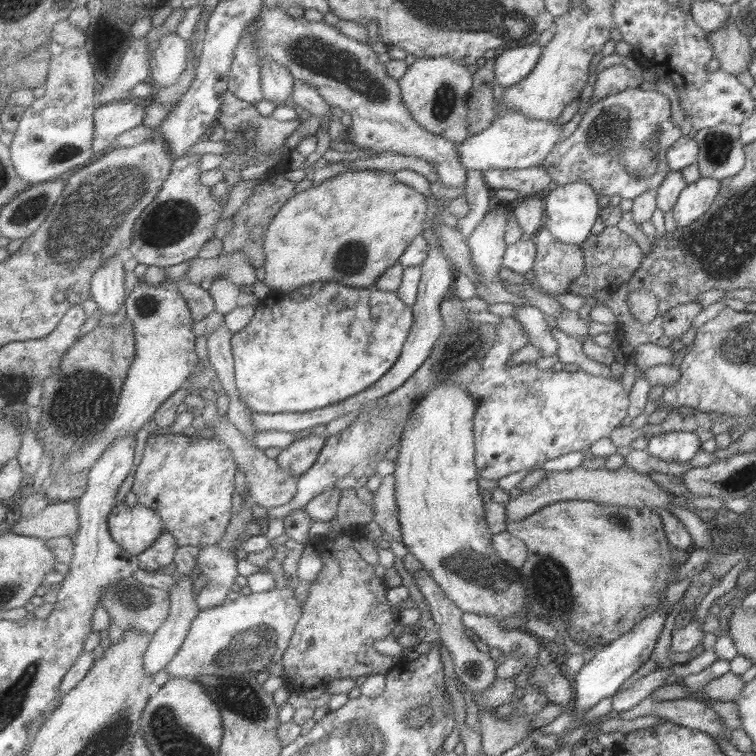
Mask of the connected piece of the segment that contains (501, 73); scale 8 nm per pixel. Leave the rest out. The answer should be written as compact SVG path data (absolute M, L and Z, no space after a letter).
M539 44L505 50L504 54L495 60L496 82L505 88L519 84L533 72L544 51L545 47Z

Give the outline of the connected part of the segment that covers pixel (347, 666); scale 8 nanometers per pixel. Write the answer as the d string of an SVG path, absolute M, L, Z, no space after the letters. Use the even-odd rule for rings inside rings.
M357 487L354 489L345 489L345 490L343 490L343 497L341 497L341 502L340 502L340 506L338 509L337 517L332 521L332 523L330 524L330 527L328 528L328 531L324 535L325 542L323 542L323 544L325 544L325 546L321 546L321 550L317 550L317 545L315 545L317 553L319 553L319 555L321 556L323 565L322 565L321 571L317 575L317 578L314 581L312 581L309 598L305 601L303 616L301 617L301 619L299 619L294 637L291 639L291 642L290 642L290 647L287 649L287 652L284 654L284 660L282 661L282 663L284 664L285 674L287 674L287 677L289 680L289 684L291 684L291 686L293 686L293 690L295 690L295 691L303 693L304 691L309 690L309 688L315 688L318 686L325 687L326 685L329 684L329 682L331 682L332 680L335 680L335 678L336 679L339 679L339 678L356 679L356 678L359 678L359 676L386 674L391 669L394 669L394 667L396 665L398 665L402 660L404 660L404 658L401 654L397 655L397 656L383 656L383 654L379 654L379 652L377 652L375 649L373 649L373 646L375 646L375 642L377 642L377 640L385 640L385 638L387 638L387 636L389 636L389 634L392 634L393 628L395 628L395 624L398 623L397 618L395 618L395 616L393 616L393 606L391 606L391 603L389 602L389 599L388 599L388 589L389 588L385 585L382 578L379 578L379 576L377 576L377 574L375 574L374 565L369 564L369 562L365 562L365 560L363 560L363 558L359 558L359 554L357 554L357 552L341 552L341 546L343 546L343 538L347 538L347 536L349 536L349 540L353 540L353 542L355 542L355 540L357 540L357 538L363 537L363 536L359 536L360 529L362 527L364 527L365 524L369 524L369 522L375 521L375 516L376 516L376 510L374 509L373 501L372 501L372 503L365 503L365 501L363 501L363 499L361 499L361 497L359 497L359 494L357 494ZM341 554L345 554L345 556L349 556L349 554L351 554L351 556L355 556L355 562L341 562Z

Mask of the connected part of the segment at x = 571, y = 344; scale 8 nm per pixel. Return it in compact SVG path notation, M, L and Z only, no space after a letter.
M555 326L553 335L560 344L560 352L557 354L559 361L563 364L573 363L579 367L579 370L585 371L586 374L595 375L596 377L610 377L610 366L593 361L580 350L580 342L575 336L565 334Z

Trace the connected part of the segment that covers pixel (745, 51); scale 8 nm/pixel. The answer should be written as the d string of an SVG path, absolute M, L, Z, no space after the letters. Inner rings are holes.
M729 15L723 27L707 34L713 58L719 60L718 70L733 75L748 70L752 54L748 39L735 27L735 19Z

